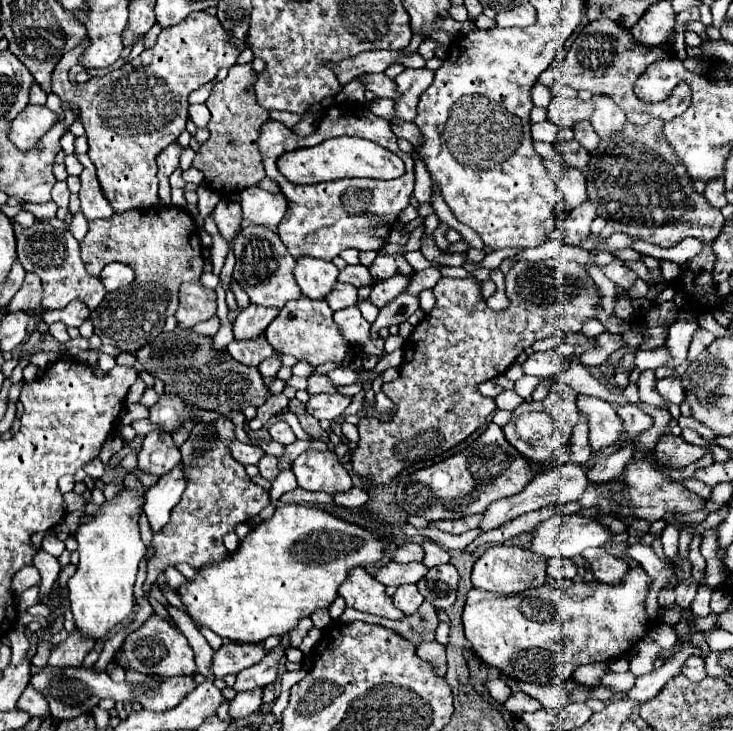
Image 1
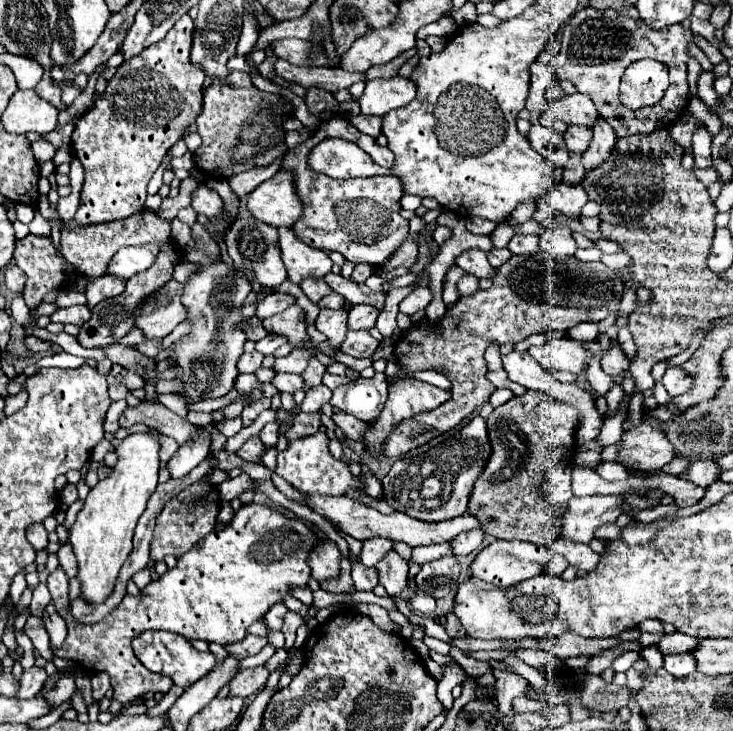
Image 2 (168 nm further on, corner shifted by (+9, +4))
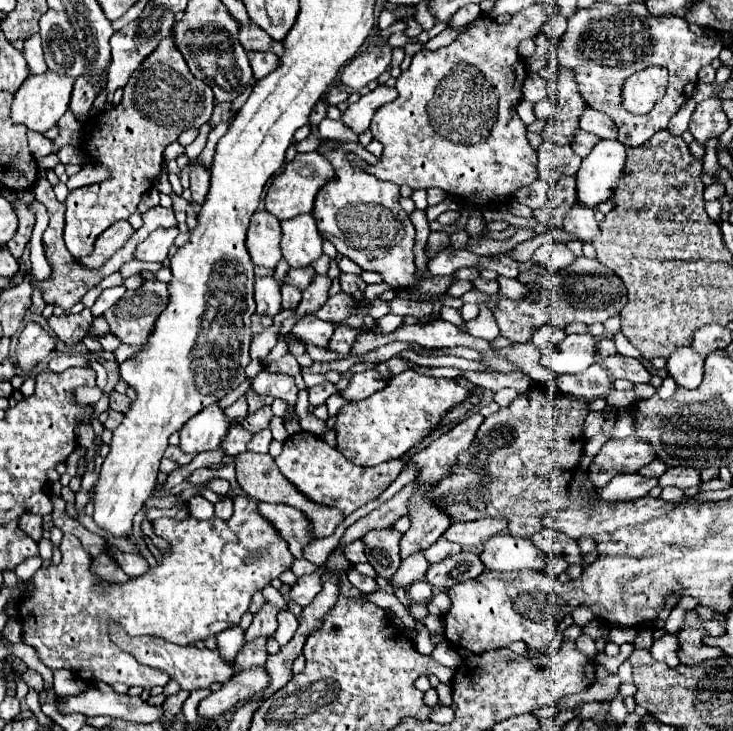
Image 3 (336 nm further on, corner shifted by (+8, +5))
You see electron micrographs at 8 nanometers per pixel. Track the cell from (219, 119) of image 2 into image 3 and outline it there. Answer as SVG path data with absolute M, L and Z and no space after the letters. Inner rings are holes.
M216 103L214 105L214 115L210 119L210 125L218 125L220 121L232 121L230 103Z

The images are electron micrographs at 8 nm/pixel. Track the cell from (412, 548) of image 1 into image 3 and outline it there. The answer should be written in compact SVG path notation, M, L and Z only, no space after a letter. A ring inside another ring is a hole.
M358 539L358 541L354 541L354 543L348 543L346 547L344 547L344 557L350 561L350 563L364 563L366 561L366 555L364 555L364 545L362 545L362 541Z

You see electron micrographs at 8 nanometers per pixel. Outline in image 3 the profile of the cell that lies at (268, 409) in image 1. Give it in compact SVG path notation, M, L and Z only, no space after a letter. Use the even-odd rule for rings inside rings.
M262 407L262 409L258 409L254 415L246 417L246 419L242 421L242 425L244 425L250 433L258 433L258 431L270 427L270 419L272 419L272 417L274 417L274 415L272 415L272 409L270 409L270 407Z

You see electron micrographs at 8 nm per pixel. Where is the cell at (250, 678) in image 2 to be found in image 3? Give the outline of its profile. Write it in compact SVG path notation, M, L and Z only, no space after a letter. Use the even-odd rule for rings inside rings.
M258 637L254 639L252 643L244 641L242 649L238 651L236 659L234 659L234 665L236 665L236 671L242 671L242 669L250 669L250 667L258 667L258 665L266 665L266 637Z

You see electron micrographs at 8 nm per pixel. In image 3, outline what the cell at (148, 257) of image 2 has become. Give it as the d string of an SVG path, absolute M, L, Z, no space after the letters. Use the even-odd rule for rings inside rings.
M178 227L152 231L148 235L148 239L138 245L136 259L142 259L142 261L164 261L166 255L168 255L168 249L172 247L172 243L178 237L178 233L180 233Z

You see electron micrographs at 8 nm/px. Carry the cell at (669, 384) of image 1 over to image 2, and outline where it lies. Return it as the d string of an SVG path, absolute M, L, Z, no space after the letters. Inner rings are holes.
M671 366L667 368L665 376L663 376L663 386L671 396L681 396L683 392L689 390L693 382L687 378L685 370L681 370L681 366Z

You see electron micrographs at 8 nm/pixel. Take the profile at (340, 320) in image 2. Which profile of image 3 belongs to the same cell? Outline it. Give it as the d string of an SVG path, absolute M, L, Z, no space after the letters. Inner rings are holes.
M306 315L302 319L296 321L296 325L290 331L294 337L298 337L304 345L318 345L318 347L326 347L334 327L328 321L318 319L316 315Z

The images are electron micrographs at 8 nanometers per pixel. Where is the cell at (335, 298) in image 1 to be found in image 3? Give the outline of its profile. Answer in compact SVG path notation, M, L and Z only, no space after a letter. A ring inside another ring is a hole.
M310 265L298 267L298 269L290 269L290 271L286 273L286 277L284 277L284 283L294 285L294 287L298 287L298 289L304 291L306 285L310 285L310 281L312 281L314 275L316 275L316 273L314 273L314 269L312 269Z

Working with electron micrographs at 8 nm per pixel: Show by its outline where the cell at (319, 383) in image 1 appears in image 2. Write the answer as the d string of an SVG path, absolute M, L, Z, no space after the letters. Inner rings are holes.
M279 372L279 374L275 376L273 384L277 386L279 392L291 392L291 394L293 394L293 392L297 392L297 390L303 390L303 392L309 390L309 388L305 386L303 376L299 376L299 374L283 374L283 372Z

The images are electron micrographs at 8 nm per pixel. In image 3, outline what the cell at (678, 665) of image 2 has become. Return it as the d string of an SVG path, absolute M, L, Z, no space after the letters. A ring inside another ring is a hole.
M662 635L650 647L650 653L656 661L664 661L670 667L678 667L678 639L674 635Z

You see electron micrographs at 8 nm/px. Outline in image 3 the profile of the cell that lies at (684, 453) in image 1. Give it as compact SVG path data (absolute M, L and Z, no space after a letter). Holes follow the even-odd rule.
M634 437L610 439L592 459L588 477L596 489L602 489L614 475L638 473L640 467L648 465L652 459L656 459L654 449L644 441L634 441Z

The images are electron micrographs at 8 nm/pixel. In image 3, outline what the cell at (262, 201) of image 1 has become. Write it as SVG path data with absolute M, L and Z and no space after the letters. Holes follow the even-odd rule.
M298 153L294 157L294 161L290 161L288 165L284 165L282 173L278 173L266 193L266 211L272 213L274 217L278 217L280 221L284 219L292 219L300 213L310 213L314 209L314 199L316 193L334 179L334 167L330 165L330 161L326 157L322 157L320 153Z

